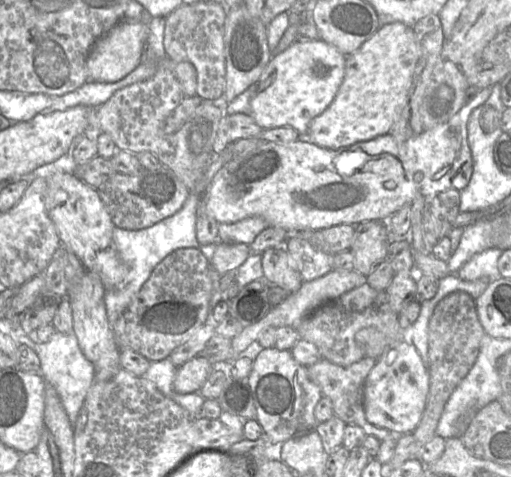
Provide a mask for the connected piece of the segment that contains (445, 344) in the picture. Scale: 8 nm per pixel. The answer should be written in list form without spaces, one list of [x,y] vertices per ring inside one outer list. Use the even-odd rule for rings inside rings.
[[[454,291],[443,297],[433,310],[429,320],[428,330],[428,357],[429,357],[429,392],[426,406],[421,420],[412,435],[418,445],[418,457],[420,449],[436,434],[436,428],[443,412],[444,406],[450,395],[460,381],[467,375],[478,356],[481,340],[485,331],[479,321],[475,299],[464,291]]]

